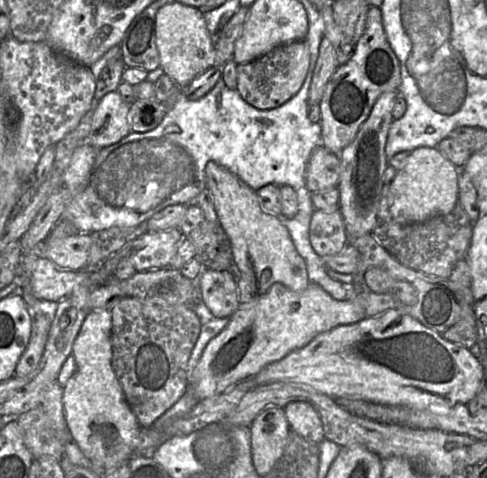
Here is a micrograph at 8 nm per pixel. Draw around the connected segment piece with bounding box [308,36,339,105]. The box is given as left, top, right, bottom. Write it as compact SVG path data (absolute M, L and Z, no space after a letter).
M323 36L310 85L308 105L320 104L325 87L338 66L334 47L328 38Z

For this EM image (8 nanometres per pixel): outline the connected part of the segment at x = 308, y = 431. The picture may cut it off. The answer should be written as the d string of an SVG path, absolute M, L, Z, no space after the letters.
M291 402L284 411L290 429L304 439L319 444L325 438L321 418L309 402Z

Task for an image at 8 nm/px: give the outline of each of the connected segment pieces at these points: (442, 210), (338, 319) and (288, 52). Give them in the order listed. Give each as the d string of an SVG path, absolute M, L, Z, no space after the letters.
M418 147L410 152L404 165L391 183L390 213L400 224L413 224L450 213L458 202L459 168L454 166L436 147Z
M274 283L262 296L239 306L229 318L228 325L206 346L188 382L199 400L223 393L237 383L253 378L265 366L279 361L294 350L306 346L320 333L337 326L355 324L367 317L361 303L355 299L336 300L320 285L310 283L302 291L293 291L281 283Z
M305 40L276 47L255 61L237 66L237 88L245 102L260 110L277 108L291 99L302 87L310 64Z

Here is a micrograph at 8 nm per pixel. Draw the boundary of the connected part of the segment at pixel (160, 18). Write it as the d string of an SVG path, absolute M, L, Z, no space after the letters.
M179 2L163 6L156 14L155 32L160 67L180 88L186 88L198 75L215 66L216 52L199 8Z

